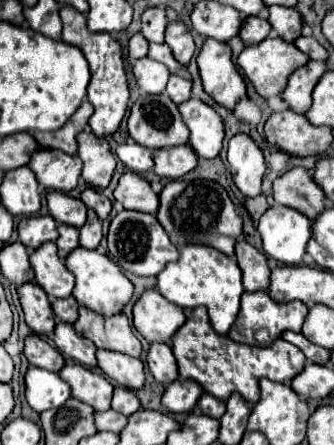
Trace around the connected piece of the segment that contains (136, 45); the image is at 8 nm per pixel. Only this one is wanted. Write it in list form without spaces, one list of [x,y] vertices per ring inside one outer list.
[[[136,33],[130,37],[130,47],[128,47],[128,53],[130,53],[130,59],[142,59],[148,55],[148,41],[144,39],[142,33]]]

